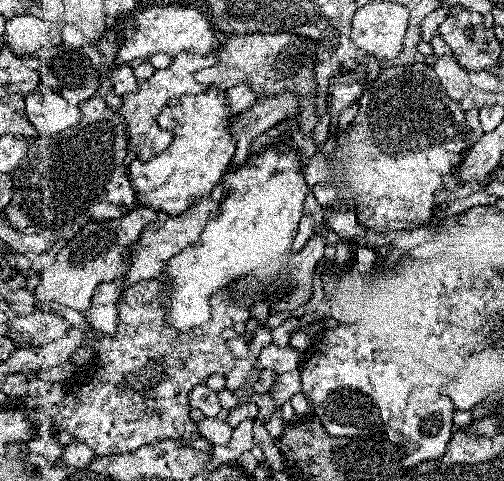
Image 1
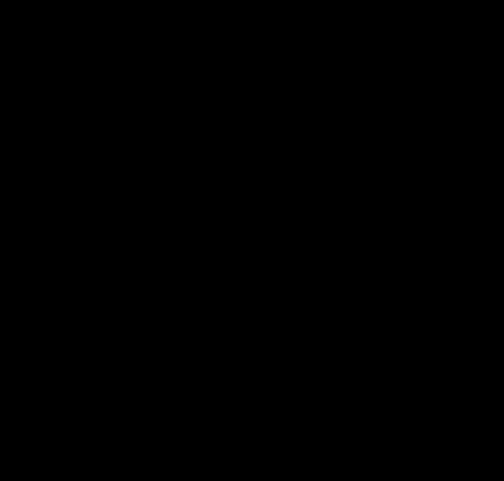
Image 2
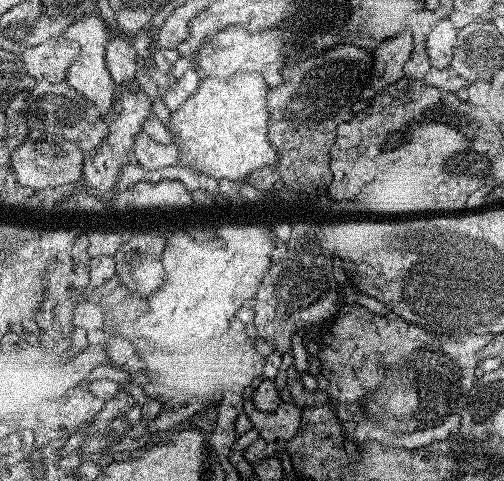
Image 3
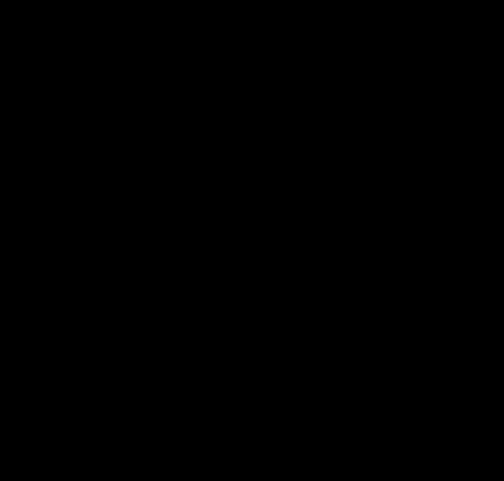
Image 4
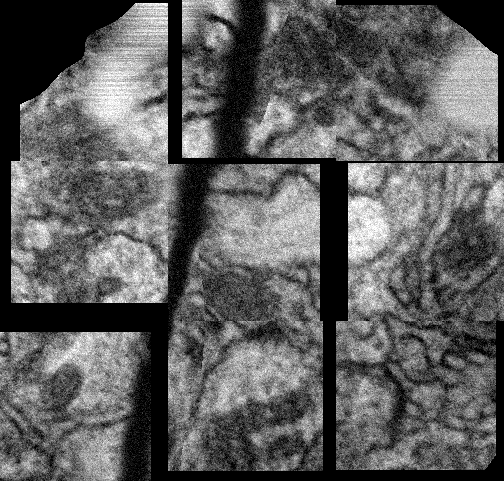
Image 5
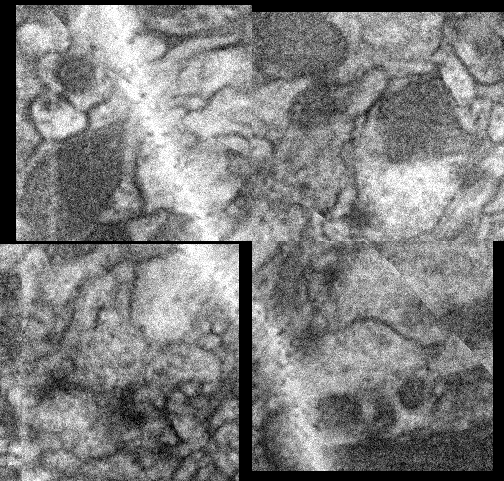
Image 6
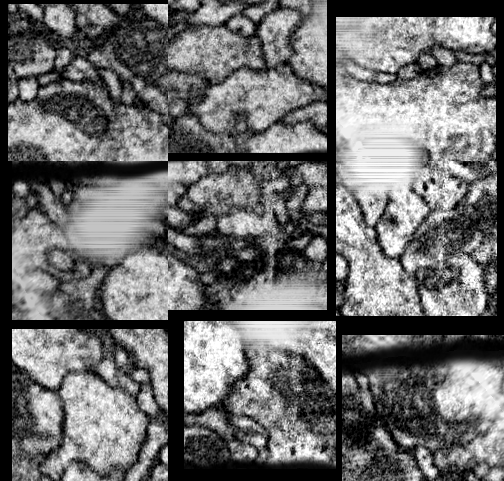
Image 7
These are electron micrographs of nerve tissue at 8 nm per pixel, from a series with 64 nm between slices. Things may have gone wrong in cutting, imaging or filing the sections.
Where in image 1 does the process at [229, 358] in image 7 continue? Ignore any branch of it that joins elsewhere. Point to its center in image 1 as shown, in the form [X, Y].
[200, 150]

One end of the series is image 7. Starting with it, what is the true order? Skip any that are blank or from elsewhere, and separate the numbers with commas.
7, 3, 5, 6, 1

